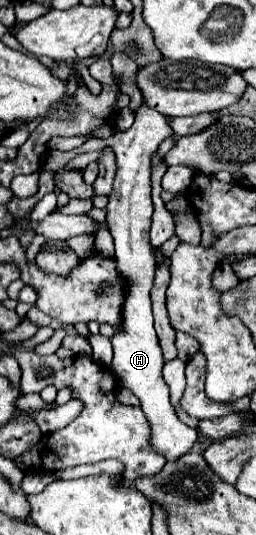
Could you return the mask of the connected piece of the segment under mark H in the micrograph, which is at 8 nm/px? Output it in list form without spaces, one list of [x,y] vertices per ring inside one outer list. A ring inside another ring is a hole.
[[[141,106],[135,114],[133,126],[127,132],[117,132],[107,139],[88,138],[85,144],[69,152],[52,150],[45,156],[42,170],[56,172],[63,169],[78,154],[101,151],[104,147],[113,148],[117,156],[115,184],[109,194],[109,204],[105,210],[107,210],[107,230],[111,232],[113,242],[115,242],[117,270],[129,280],[129,290],[127,290],[125,308],[123,308],[123,330],[111,338],[113,352],[115,352],[111,370],[119,378],[121,386],[129,388],[141,400],[141,408],[153,428],[153,436],[151,436],[153,448],[165,454],[167,460],[177,460],[179,456],[183,456],[185,452],[193,448],[193,442],[197,440],[197,432],[177,418],[169,402],[169,386],[165,384],[163,374],[161,374],[163,354],[157,344],[153,314],[151,314],[151,304],[149,304],[149,288],[153,286],[153,276],[155,276],[155,256],[149,244],[149,228],[151,228],[151,214],[153,214],[151,180],[149,180],[151,154],[171,134],[173,130],[169,126],[167,116],[161,116],[159,112],[153,112]],[[111,206],[113,206],[113,230],[111,230]]]

